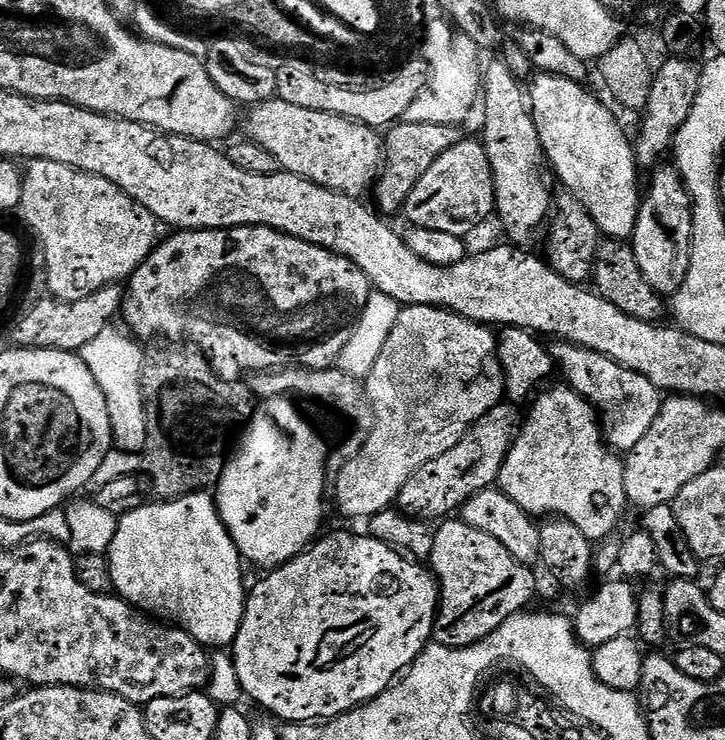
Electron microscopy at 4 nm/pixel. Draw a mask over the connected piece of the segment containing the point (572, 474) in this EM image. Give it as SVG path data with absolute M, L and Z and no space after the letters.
M567 386L551 388L549 387L547 390L541 391L531 401L531 404L533 403L532 409L526 412L526 419L523 421L522 427L512 445L512 449L508 451L508 457L500 471L498 487L501 492L506 494L506 498L513 500L523 512L529 513L533 517L563 518L574 522L574 526L578 526L578 530L582 530L582 534L586 534L588 540L593 542L607 541L611 537L608 535L619 526L620 519L624 516L624 511L629 511L630 508L630 501L626 498L626 486L624 485L624 460L613 449L608 447L608 441L605 433L602 431L601 421L598 419L597 409L593 408L584 397L579 396L572 388Z

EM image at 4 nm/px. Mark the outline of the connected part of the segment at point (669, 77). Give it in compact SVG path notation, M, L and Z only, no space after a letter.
M668 58L668 61L660 69L658 67L655 69L652 78L652 89L648 95L648 106L642 112L644 121L640 124L640 137L635 137L634 140L636 163L641 169L655 169L663 161L660 159L672 152L672 143L676 141L676 135L682 126L682 122L686 122L686 118L690 118L690 114L694 110L694 98L698 98L701 69L701 65L699 63L695 64L694 61L695 59L692 58Z

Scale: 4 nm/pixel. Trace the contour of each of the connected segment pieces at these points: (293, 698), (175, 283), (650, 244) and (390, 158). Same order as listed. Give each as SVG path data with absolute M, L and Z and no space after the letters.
M336 532L333 536L324 534L309 547L308 551L301 552L290 562L271 569L253 588L251 585L244 602L242 626L238 630L238 638L230 645L230 655L234 666L237 667L238 679L245 697L248 700L252 699L256 704L261 704L268 711L265 713L271 714L277 721L289 724L327 722L378 698L387 688L397 683L398 677L408 671L408 667L418 658L418 654L422 654L422 650L428 647L432 640L439 607L440 585L423 563L405 558L395 548L386 546L367 534L361 536L355 536L352 532Z
M251 224L245 228L194 228L191 230L176 230L168 236L159 241L156 247L152 249L151 254L146 258L146 262L142 262L142 266L138 266L138 270L134 270L134 274L128 277L126 287L123 289L124 302L122 305L122 320L130 329L133 337L139 338L141 341L152 340L155 336L165 336L165 341L168 342L187 342L189 345L195 346L203 352L204 357L210 362L210 366L216 371L217 376L225 382L233 382L232 380L240 380L244 375L259 374L262 372L271 372L282 368L331 368L339 361L340 355L346 350L346 342L352 340L352 335L356 329L356 324L360 320L362 310L366 310L366 302L372 297L374 291L370 281L366 278L366 274L362 274L362 270L358 270L358 266L354 266L354 262L350 262L346 258L342 258L338 254L334 254L325 248L314 246L310 242L302 242L293 236L287 236L284 232L279 232L273 228L257 228L256 225Z
M660 166L651 173L652 181L646 184L646 195L640 202L640 213L630 237L631 250L645 280L664 298L676 295L686 270L690 270L690 250L694 234L694 218L690 194L675 166Z
M397 122L387 129L383 137L384 155L386 157L380 179L374 185L374 196L376 192L375 207L381 213L399 213L404 203L410 198L410 190L418 186L422 174L434 166L434 162L450 146L454 146L462 139L461 129L455 124L450 126L430 126L426 122L410 122L405 124Z

